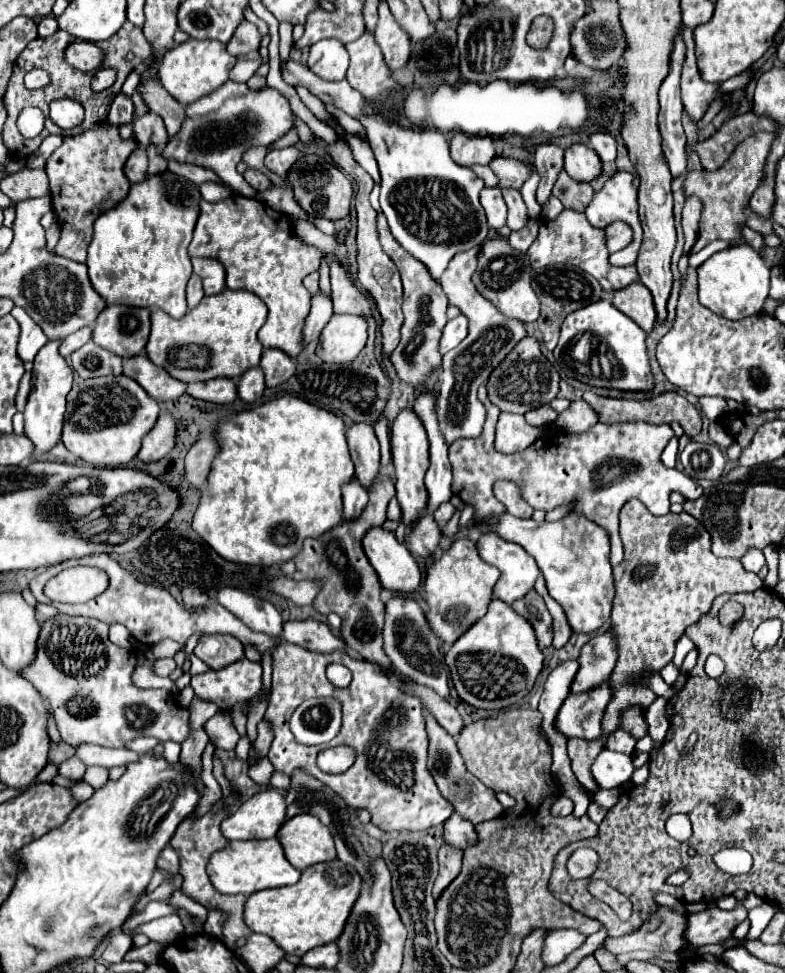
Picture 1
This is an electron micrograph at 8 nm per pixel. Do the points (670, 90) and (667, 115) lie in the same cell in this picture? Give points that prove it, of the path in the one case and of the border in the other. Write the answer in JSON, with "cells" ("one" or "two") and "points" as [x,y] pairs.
{"cells":"one","points":[[670,103]]}

